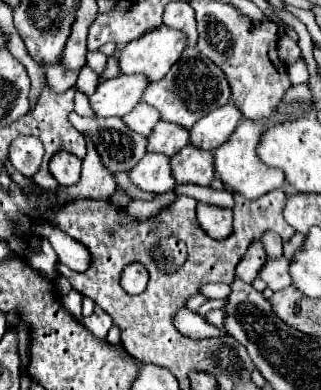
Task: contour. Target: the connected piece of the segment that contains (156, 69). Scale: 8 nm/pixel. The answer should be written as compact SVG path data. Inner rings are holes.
M161 25L143 37L127 43L119 53L119 69L125 75L143 73L147 81L159 81L167 75L171 65L181 57L185 37L175 29Z

